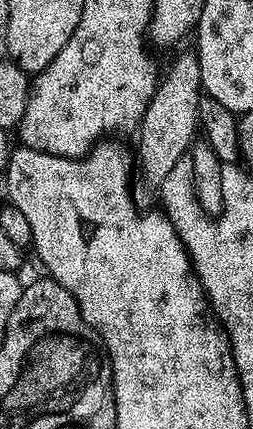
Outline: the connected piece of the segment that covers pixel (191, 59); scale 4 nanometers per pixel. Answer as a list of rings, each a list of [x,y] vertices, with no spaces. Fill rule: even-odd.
[[[194,51],[182,53],[159,80],[158,87],[142,116],[142,123],[136,130],[136,165],[137,168],[138,165],[142,168],[142,177],[148,184],[160,187],[164,179],[168,179],[172,167],[176,167],[176,163],[180,163],[180,159],[189,154],[200,129],[198,104],[202,96],[204,90],[200,79],[198,54]]]

